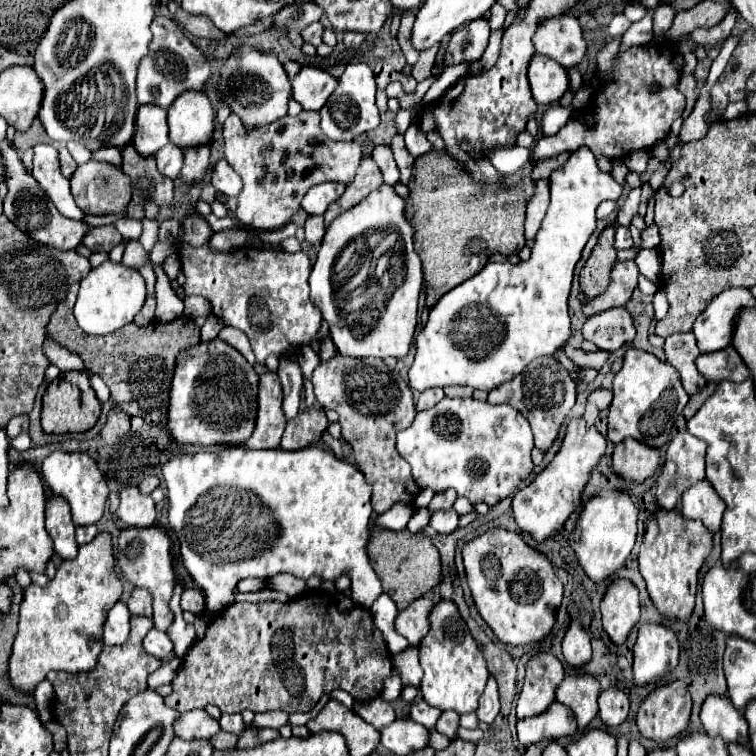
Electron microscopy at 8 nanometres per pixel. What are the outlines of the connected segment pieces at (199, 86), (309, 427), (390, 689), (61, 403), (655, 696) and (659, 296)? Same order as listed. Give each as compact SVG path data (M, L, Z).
M155 17L151 23L151 31L153 39L149 45L149 55L145 55L145 59L141 59L139 63L137 101L141 105L153 103L167 109L173 103L173 99L183 91L203 91L211 69L205 55L187 39L183 29L171 17Z
M319 405L307 407L297 413L291 421L287 421L283 439L281 439L281 449L305 449L311 443L321 441L321 435L327 431L329 421L325 415L325 409Z
M393 667L389 679L385 679L383 701L393 701L393 699L397 699L397 697L401 695L401 687L403 687L403 683L401 683L401 675L399 675L397 667Z
M67 371L59 373L57 379L53 379L43 395L43 411L41 411L41 425L47 433L77 433L77 431L87 431L91 429L101 413L101 403L95 397L95 391L89 383L89 373L87 371Z
M681 679L653 689L637 711L637 727L643 737L665 743L687 729L691 715L691 695Z
M657 291L655 297L653 297L653 307L655 307L655 319L661 321L665 315L667 315L667 309L669 309L669 303L667 303L667 297L663 291Z

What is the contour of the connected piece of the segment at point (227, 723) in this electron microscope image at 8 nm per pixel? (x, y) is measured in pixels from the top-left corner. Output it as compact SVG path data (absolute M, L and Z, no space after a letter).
M221 713L219 725L221 725L223 731L231 731L231 733L237 733L237 735L241 735L241 733L245 731L245 727L243 727L243 719L241 719L239 713L235 713L235 715Z

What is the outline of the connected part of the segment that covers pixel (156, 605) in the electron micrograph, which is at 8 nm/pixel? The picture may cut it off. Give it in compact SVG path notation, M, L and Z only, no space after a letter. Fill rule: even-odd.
M151 525L147 529L123 529L117 537L117 563L119 563L119 569L127 581L151 591L155 627L161 631L167 631L169 625L173 623L173 613L171 613L169 601L171 601L173 591L179 583L175 569L173 569L171 539L169 539L167 531L157 525Z

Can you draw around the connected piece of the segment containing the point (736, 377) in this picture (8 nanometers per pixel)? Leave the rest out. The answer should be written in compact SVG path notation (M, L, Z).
M727 345L725 349L713 353L701 353L695 359L695 363L697 369L705 375L705 379L713 383L721 383L721 381L741 383L749 377L749 369L733 345Z

